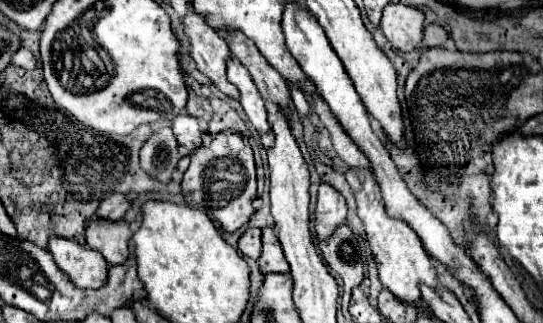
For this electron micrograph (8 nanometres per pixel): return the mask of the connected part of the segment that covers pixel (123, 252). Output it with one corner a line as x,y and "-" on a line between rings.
92,218
86,228
86,242
92,250
100,252
110,266
124,264
130,256
128,242
130,242
130,226
124,222
102,222

